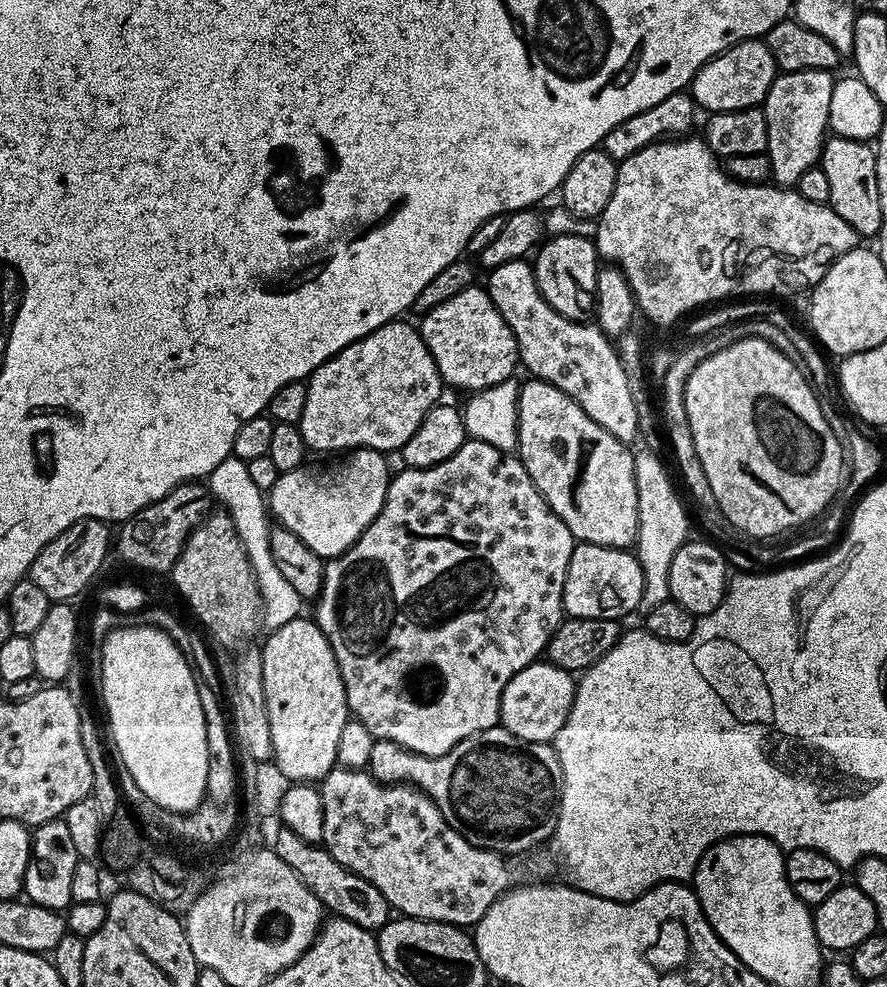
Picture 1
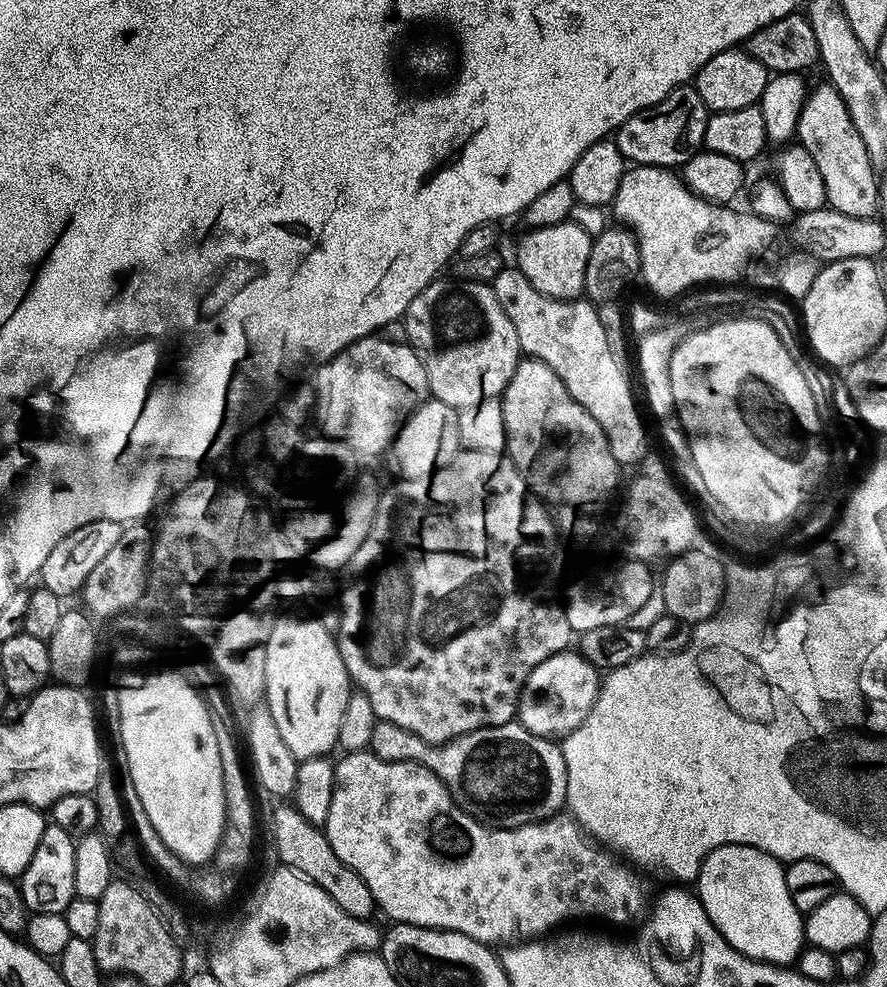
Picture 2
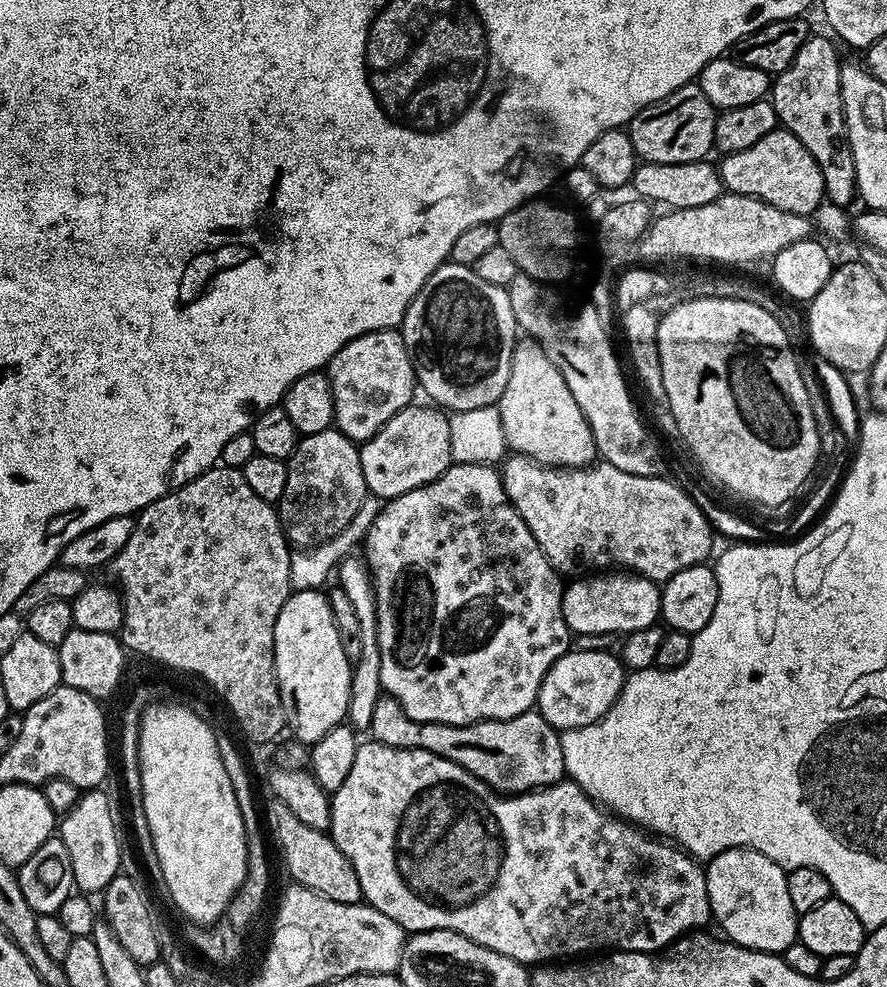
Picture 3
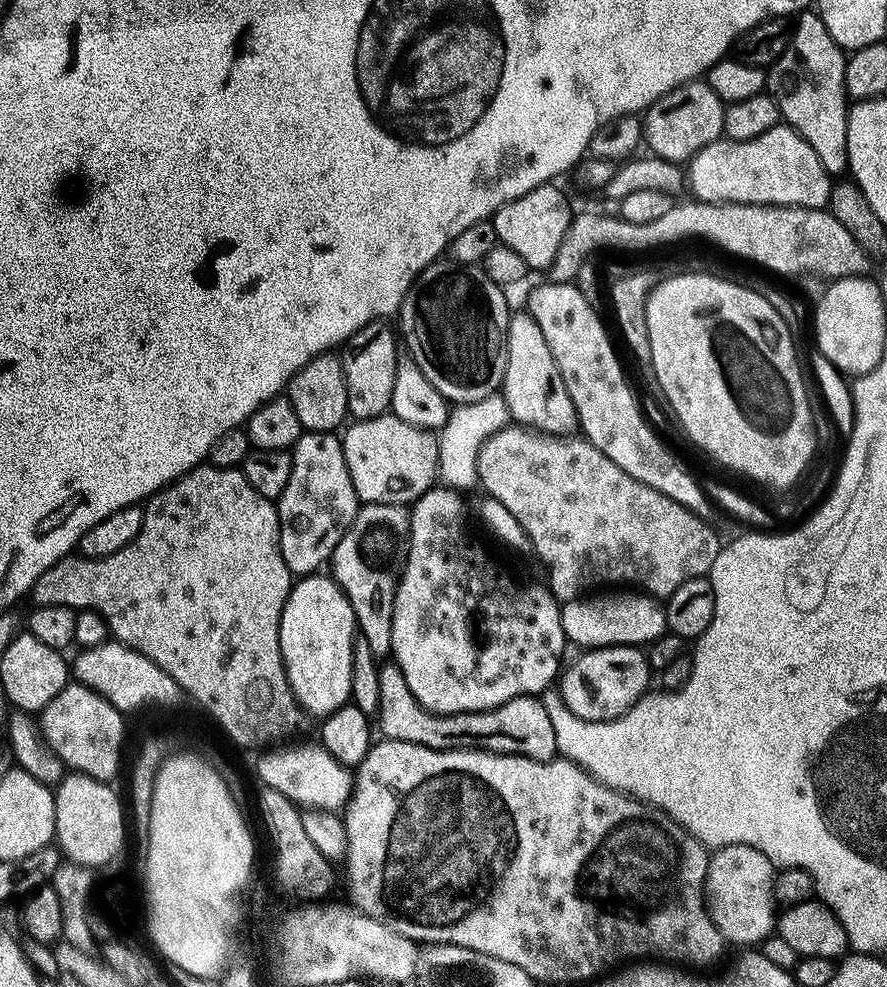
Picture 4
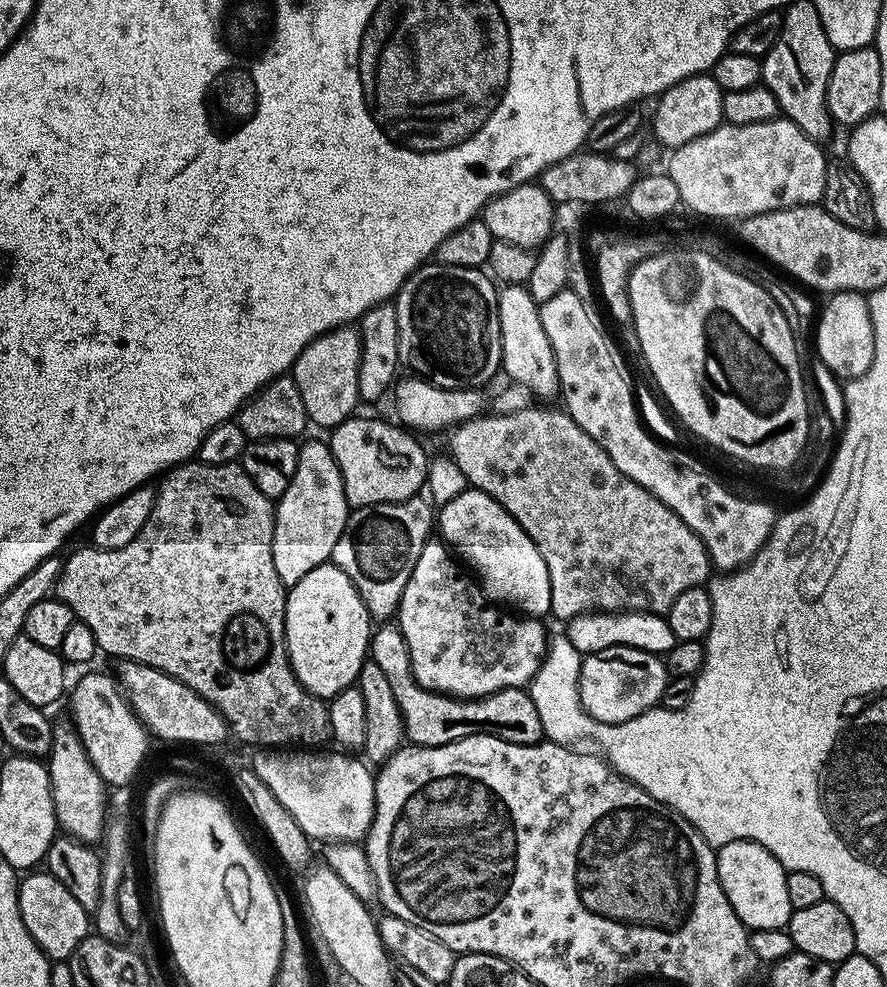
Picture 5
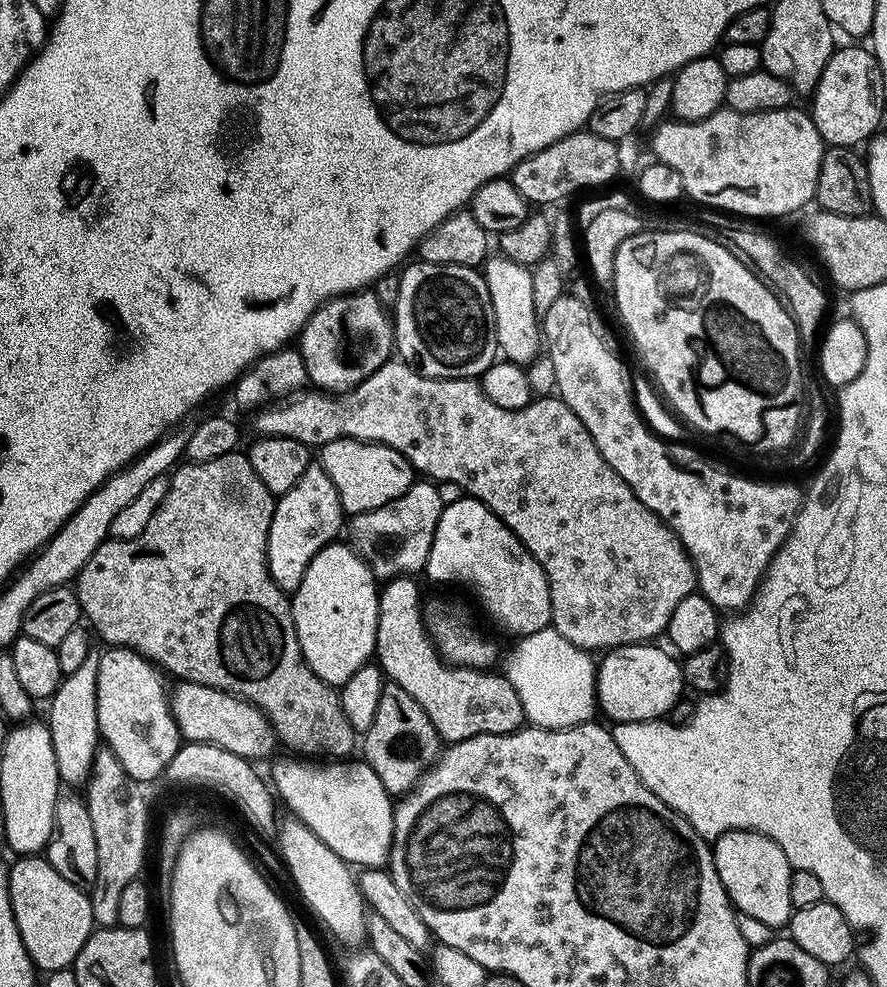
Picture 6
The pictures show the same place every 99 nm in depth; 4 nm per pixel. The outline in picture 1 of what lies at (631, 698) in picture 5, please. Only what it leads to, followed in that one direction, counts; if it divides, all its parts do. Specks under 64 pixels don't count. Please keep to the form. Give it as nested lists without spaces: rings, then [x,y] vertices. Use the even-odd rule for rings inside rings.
[[[537,662],[518,670],[502,690],[500,724],[526,742],[546,744],[555,741],[558,730],[566,722],[576,697],[573,673],[549,662]]]

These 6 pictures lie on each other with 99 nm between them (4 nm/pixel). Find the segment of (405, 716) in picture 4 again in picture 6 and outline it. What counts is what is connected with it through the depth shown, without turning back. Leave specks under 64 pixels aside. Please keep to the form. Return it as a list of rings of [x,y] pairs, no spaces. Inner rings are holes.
[[[393,576],[391,580],[387,581],[387,583],[385,583],[383,587],[379,589],[380,601],[378,602],[378,630],[376,631],[376,651],[374,653],[374,660],[375,663],[378,665],[380,671],[384,673],[385,677],[387,677],[387,679],[391,681],[391,683],[402,686],[402,690],[406,690],[406,694],[410,694],[410,698],[414,698],[414,702],[418,702],[418,706],[422,706],[422,710],[426,710],[426,718],[430,718],[430,722],[434,726],[434,730],[436,731],[436,733],[440,735],[441,741],[447,742],[449,745],[454,745],[460,740],[469,740],[470,738],[474,738],[475,736],[484,736],[486,734],[510,734],[511,732],[519,732],[520,729],[525,727],[526,724],[524,707],[522,706],[522,702],[518,698],[518,694],[514,690],[514,686],[511,684],[511,682],[509,682],[507,675],[500,674],[500,676],[495,676],[495,671],[481,670],[479,668],[458,668],[449,664],[447,660],[441,657],[440,653],[436,650],[436,645],[432,643],[431,636],[428,635],[428,629],[426,627],[426,616],[425,613],[422,611],[422,604],[420,608],[420,588],[418,585],[415,584],[414,581],[415,579],[413,579],[412,576]]]

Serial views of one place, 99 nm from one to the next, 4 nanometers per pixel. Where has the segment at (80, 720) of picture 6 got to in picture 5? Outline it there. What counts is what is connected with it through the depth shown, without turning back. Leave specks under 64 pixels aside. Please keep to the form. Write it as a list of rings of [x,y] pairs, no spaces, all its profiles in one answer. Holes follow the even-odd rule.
[[[57,723],[52,730],[52,750],[46,760],[48,766],[48,777],[52,783],[52,801],[56,811],[56,823],[67,835],[73,836],[75,840],[83,840],[86,844],[95,845],[103,837],[106,817],[110,811],[110,800],[104,791],[106,785],[98,770],[94,768],[94,762],[90,760],[84,749],[84,743],[76,733],[71,723]]]

